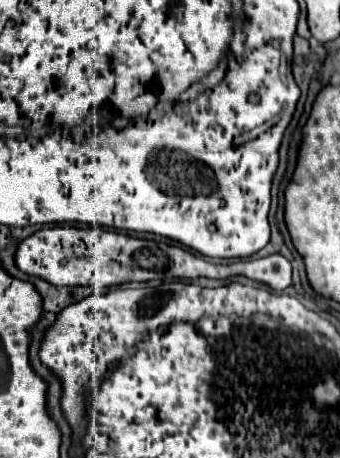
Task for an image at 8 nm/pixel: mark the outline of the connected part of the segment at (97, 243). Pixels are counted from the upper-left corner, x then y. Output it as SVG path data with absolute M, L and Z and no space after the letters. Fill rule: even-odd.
M59 226L42 228L24 242L16 252L16 264L22 272L40 276L54 286L94 286L108 288L126 282L172 280L172 278L214 278L224 280L230 276L246 276L256 282L268 284L272 290L284 290L292 284L292 266L282 254L270 254L260 260L246 260L234 264L212 264L196 258L184 248L168 246L164 242L140 240L115 230L100 226L78 228Z

